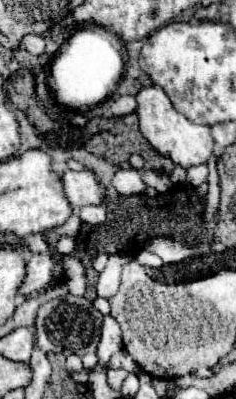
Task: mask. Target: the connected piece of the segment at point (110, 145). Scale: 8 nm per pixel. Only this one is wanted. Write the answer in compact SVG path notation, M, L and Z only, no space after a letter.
M126 114L120 118L120 132L100 132L96 138L86 142L86 148L96 154L106 158L110 164L126 162L132 154L140 154L144 158L146 170L156 170L162 174L170 174L174 168L174 162L162 154L158 154L150 142L142 136L138 128L138 114Z

